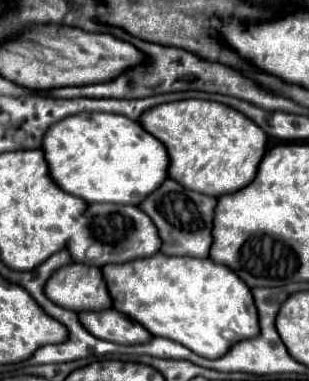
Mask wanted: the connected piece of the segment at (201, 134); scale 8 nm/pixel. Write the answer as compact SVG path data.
M180 100L172 104L160 104L154 106L144 118L140 118L140 124L158 140L162 140L170 154L170 178L176 178L182 186L188 186L190 190L208 194L208 196L224 196L232 194L244 186L248 186L258 172L258 164L262 162L266 154L268 134L248 116L242 112L220 104L220 102L208 102L208 100Z

